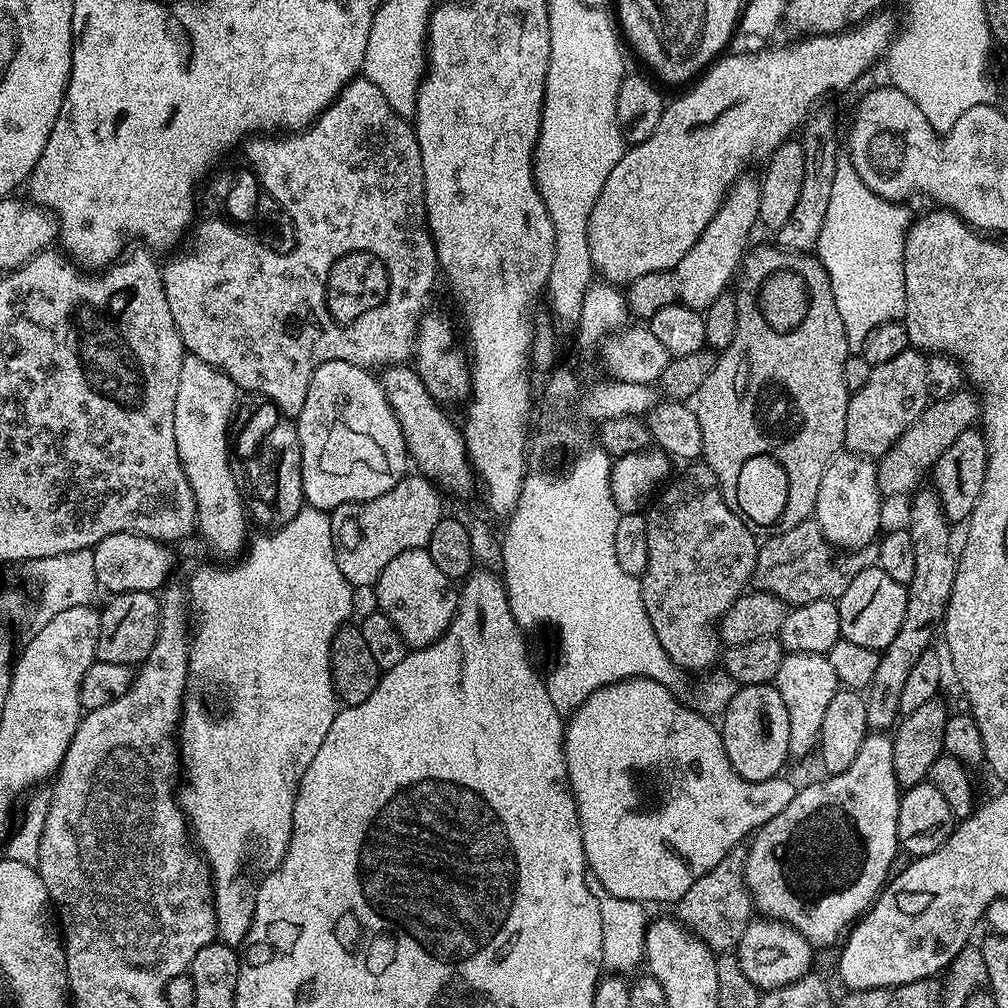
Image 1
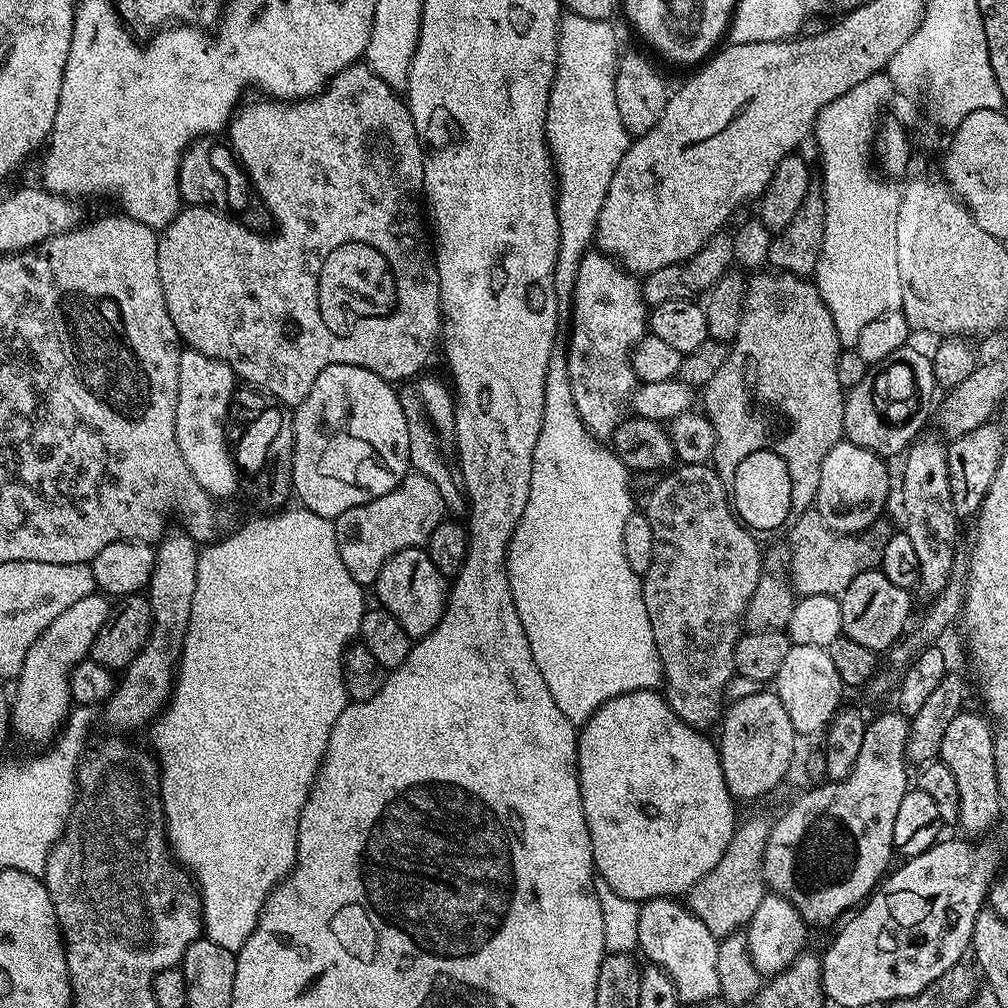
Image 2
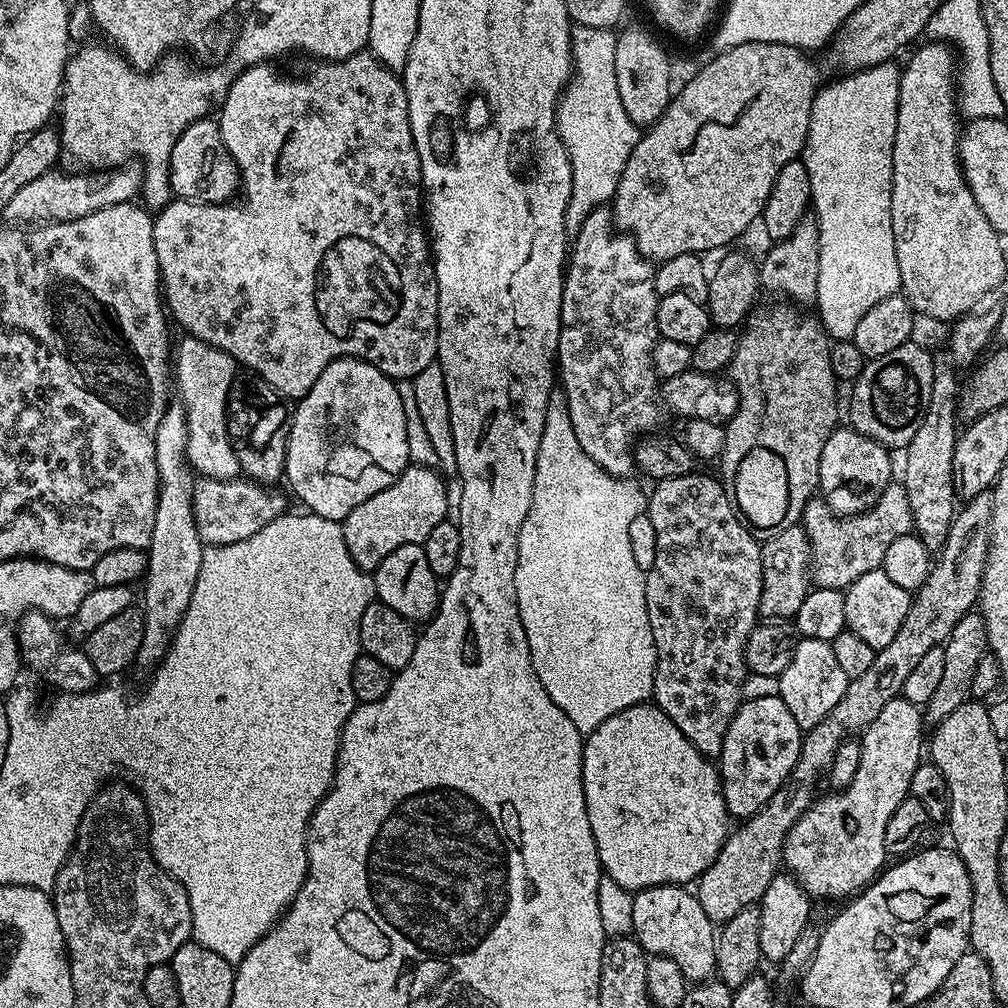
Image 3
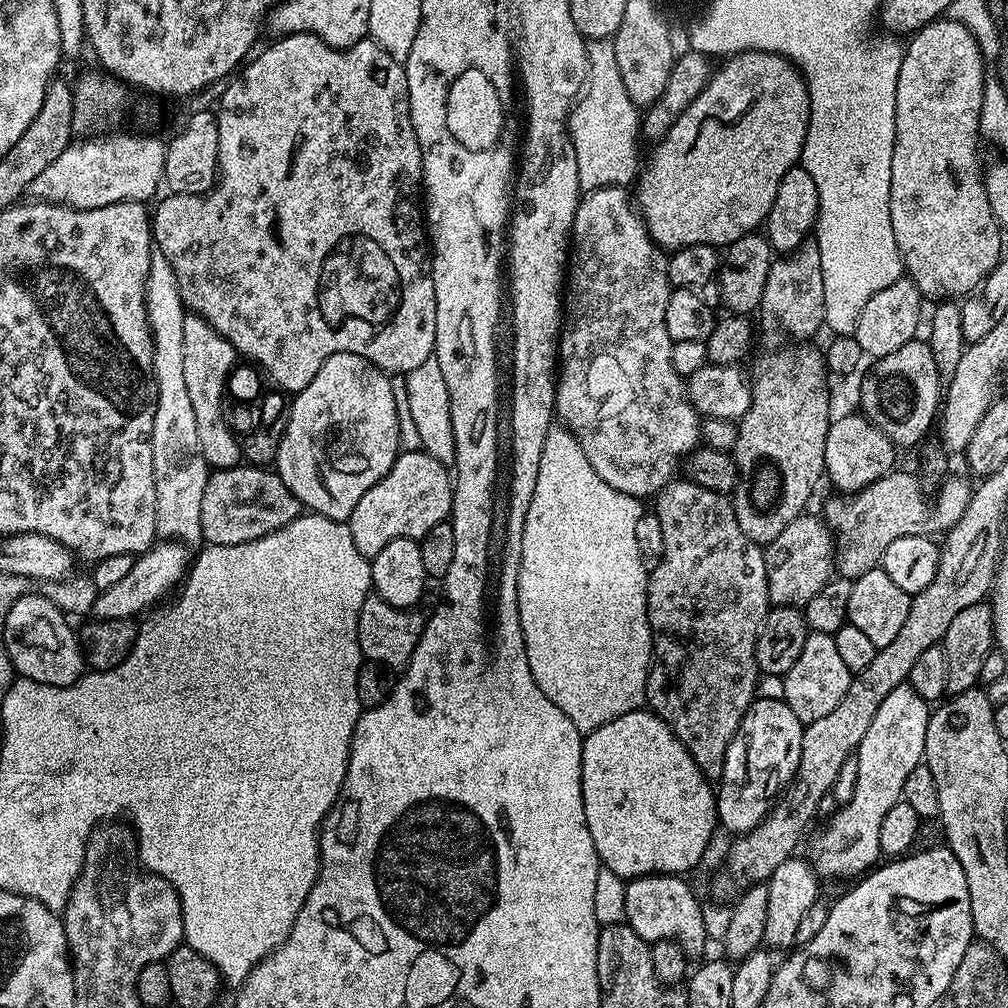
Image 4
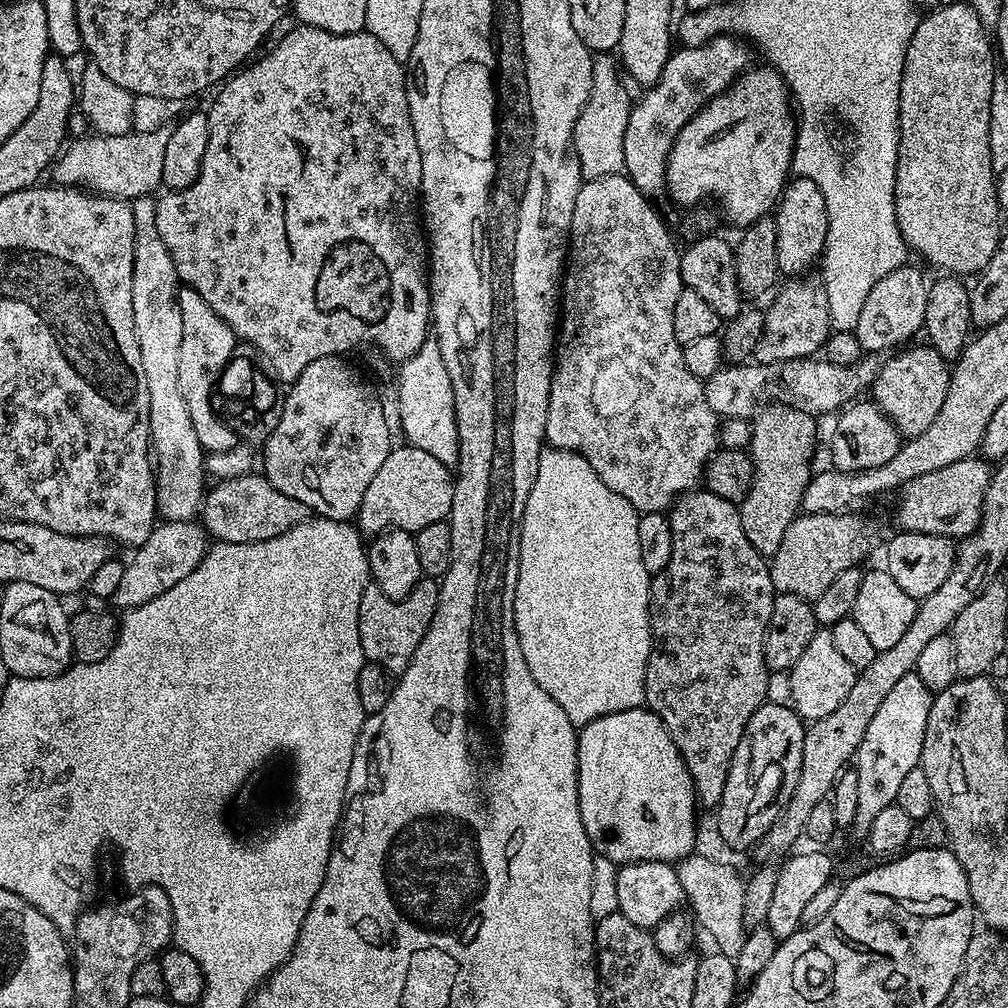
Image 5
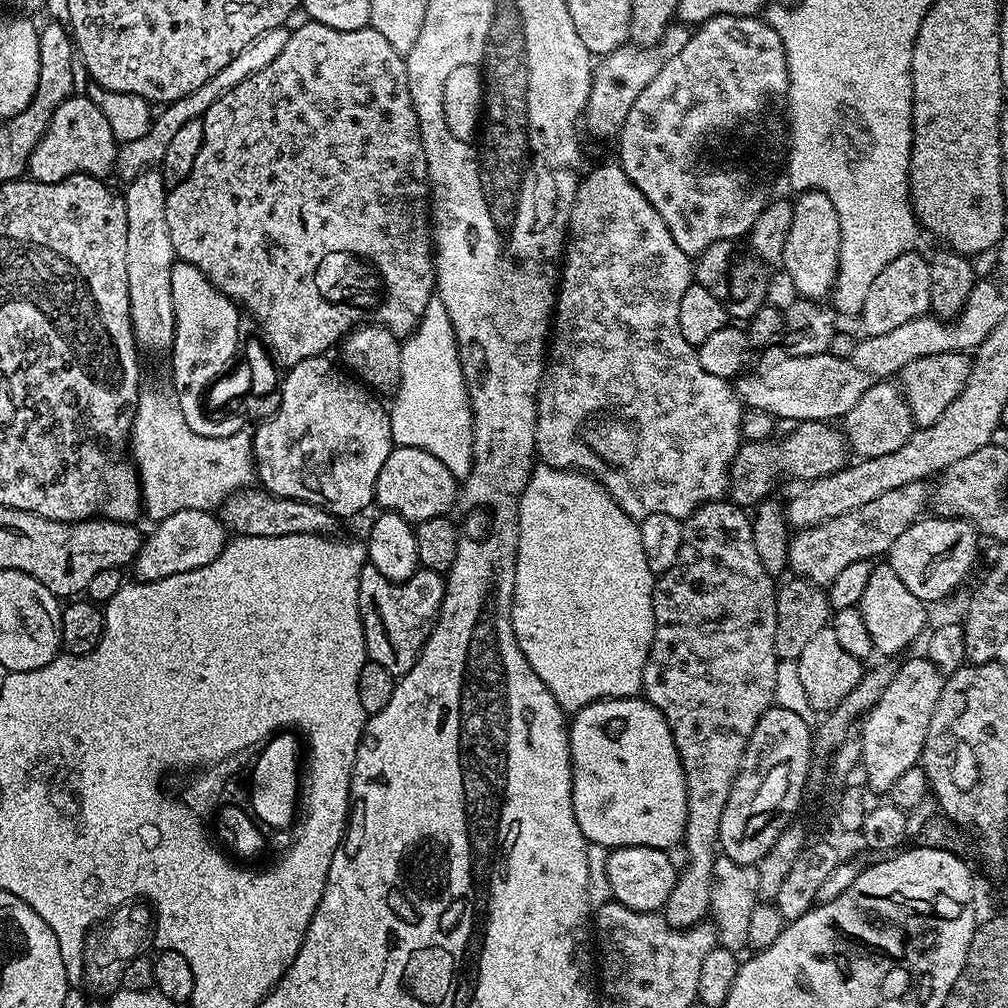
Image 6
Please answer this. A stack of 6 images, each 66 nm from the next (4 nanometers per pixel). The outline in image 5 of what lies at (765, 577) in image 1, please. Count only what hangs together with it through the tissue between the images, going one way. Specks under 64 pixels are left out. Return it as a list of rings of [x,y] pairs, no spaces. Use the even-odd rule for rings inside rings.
[[[970,455],[964,460],[922,478],[914,478],[899,489],[900,501],[896,504],[896,520],[906,532],[921,532],[935,536],[963,538],[976,531],[984,509],[984,495],[992,481],[993,469],[989,461]]]

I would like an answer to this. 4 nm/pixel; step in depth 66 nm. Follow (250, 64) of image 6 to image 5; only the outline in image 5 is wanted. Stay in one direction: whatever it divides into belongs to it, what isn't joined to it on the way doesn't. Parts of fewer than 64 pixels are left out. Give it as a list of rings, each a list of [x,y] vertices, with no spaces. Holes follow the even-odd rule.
[[[171,123],[169,124],[160,124],[157,126],[157,128],[152,128],[149,130],[149,132],[139,132],[139,130],[133,130],[126,134],[122,134],[120,137],[110,137],[110,136],[104,136],[99,134],[91,134],[92,136],[86,136],[87,134],[81,135],[81,140],[76,140],[67,145],[63,149],[63,151],[60,152],[58,159],[51,165],[50,168],[50,176],[52,172],[52,176],[57,185],[60,186],[75,186],[77,188],[82,188],[90,192],[97,193],[102,196],[113,196],[116,200],[127,200],[129,202],[136,200],[139,198],[139,196],[149,196],[152,193],[155,193],[155,188],[158,189],[161,187],[162,184],[162,162],[166,159],[166,142],[170,142],[170,134],[172,133],[173,125]]]

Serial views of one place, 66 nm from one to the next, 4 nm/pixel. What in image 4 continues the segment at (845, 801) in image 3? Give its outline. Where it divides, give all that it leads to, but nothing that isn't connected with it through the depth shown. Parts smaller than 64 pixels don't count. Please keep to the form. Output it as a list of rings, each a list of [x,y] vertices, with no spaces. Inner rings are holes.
[[[906,682],[886,694],[858,749],[858,782],[854,798],[850,798],[848,804],[839,805],[828,825],[812,840],[810,863],[816,869],[817,877],[856,878],[867,873],[877,863],[876,859],[881,859],[878,830],[882,830],[882,818],[886,818],[890,806],[903,797],[906,774],[924,759],[929,715],[929,701],[922,699]]]

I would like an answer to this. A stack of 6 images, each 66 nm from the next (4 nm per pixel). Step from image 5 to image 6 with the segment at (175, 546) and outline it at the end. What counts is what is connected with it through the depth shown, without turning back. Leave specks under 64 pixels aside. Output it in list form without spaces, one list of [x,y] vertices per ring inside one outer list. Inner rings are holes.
[[[178,510],[178,514],[170,514],[170,518],[159,521],[153,528],[156,529],[149,536],[147,533],[134,561],[137,581],[170,578],[170,574],[186,574],[190,570],[198,570],[198,566],[210,566],[230,539],[229,529],[212,510]]]

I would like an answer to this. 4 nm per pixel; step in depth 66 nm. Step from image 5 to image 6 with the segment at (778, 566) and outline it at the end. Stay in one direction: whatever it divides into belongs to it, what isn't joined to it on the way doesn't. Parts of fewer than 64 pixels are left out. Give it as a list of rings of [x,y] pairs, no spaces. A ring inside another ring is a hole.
[[[925,481],[906,482],[906,486],[898,486],[898,490],[890,490],[866,502],[866,506],[858,506],[858,510],[850,510],[846,514],[838,514],[838,518],[830,518],[821,524],[799,529],[788,541],[788,568],[799,579],[808,580],[812,584],[826,586],[834,582],[834,577],[841,570],[850,566],[850,562],[872,560],[883,557],[894,546],[894,542],[905,530],[921,519],[923,508],[926,508]]]

